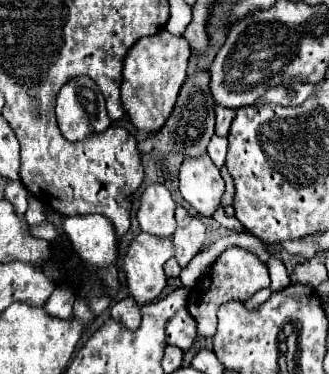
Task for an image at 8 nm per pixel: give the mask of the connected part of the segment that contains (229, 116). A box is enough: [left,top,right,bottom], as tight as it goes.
[215,107,233,137]

